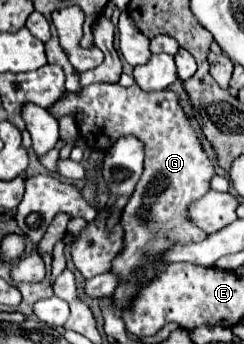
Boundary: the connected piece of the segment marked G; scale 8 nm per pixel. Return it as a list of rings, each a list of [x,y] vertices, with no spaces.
[[[92,83],[76,93],[64,93],[48,113],[56,119],[66,115],[74,117],[82,139],[98,151],[108,151],[118,137],[124,135],[134,135],[144,143],[144,173],[122,211],[122,251],[114,257],[110,269],[110,273],[118,275],[118,285],[110,299],[116,309],[124,311],[140,289],[164,271],[164,257],[172,245],[188,245],[206,237],[206,233],[190,221],[188,207],[210,191],[210,181],[216,175],[214,161],[206,155],[178,93],[170,89],[144,93],[136,83],[132,87]]]

